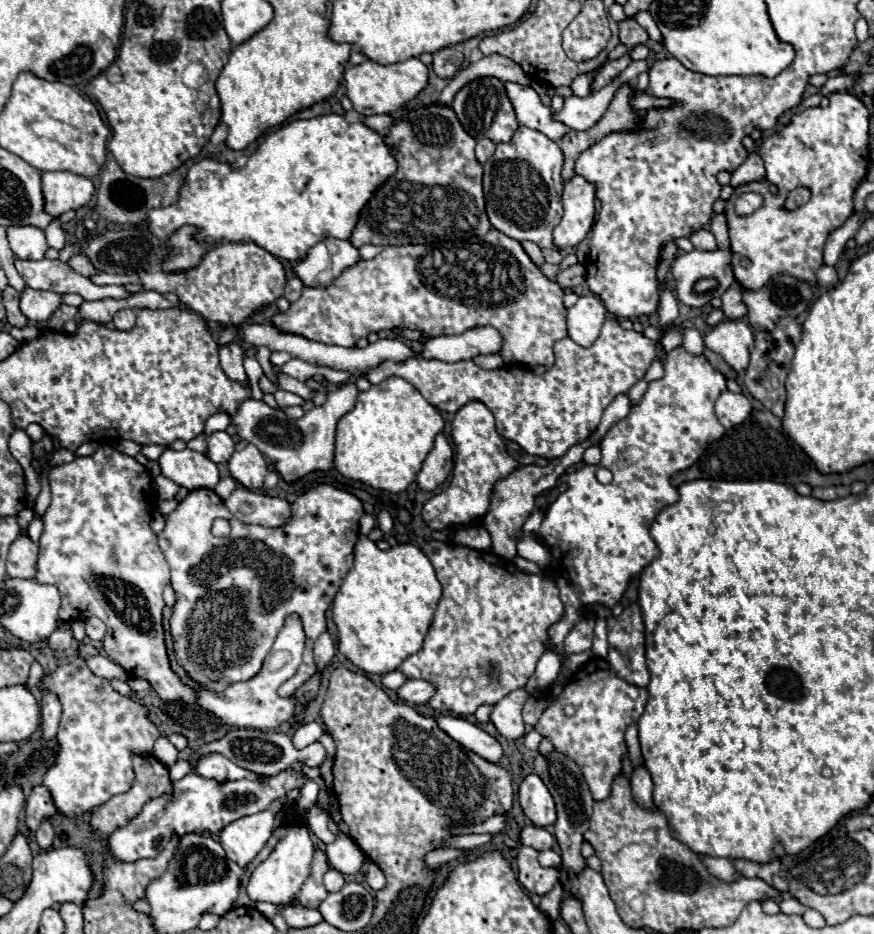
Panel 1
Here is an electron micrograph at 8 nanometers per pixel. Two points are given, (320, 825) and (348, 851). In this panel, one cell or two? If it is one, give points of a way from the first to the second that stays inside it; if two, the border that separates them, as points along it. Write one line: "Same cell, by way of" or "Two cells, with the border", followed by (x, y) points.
Two cells, with the border (327, 811), (327, 813), (329, 814), (329, 830), (331, 830), (331, 832), (335, 834), (335, 842), (332, 842), (331, 844), (327, 845)

